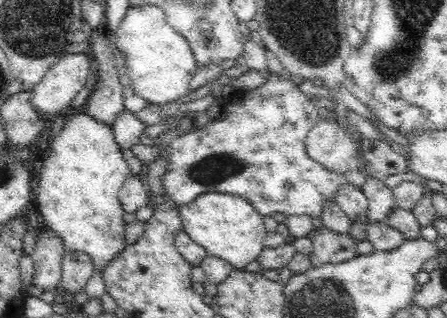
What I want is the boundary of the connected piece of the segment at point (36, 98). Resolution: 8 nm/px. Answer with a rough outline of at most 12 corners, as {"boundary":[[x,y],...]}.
{"boundary":[[84,53],[61,57],[32,86],[35,110],[52,118],[84,95]]}

